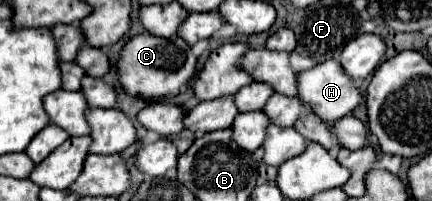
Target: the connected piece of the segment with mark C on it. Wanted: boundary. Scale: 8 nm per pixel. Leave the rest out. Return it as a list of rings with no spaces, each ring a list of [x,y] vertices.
[[[149,32],[133,36],[117,62],[119,82],[127,94],[141,96],[145,100],[171,100],[181,92],[183,86],[189,84],[197,74],[197,56],[191,52],[191,46],[175,36],[175,38],[159,38]]]

